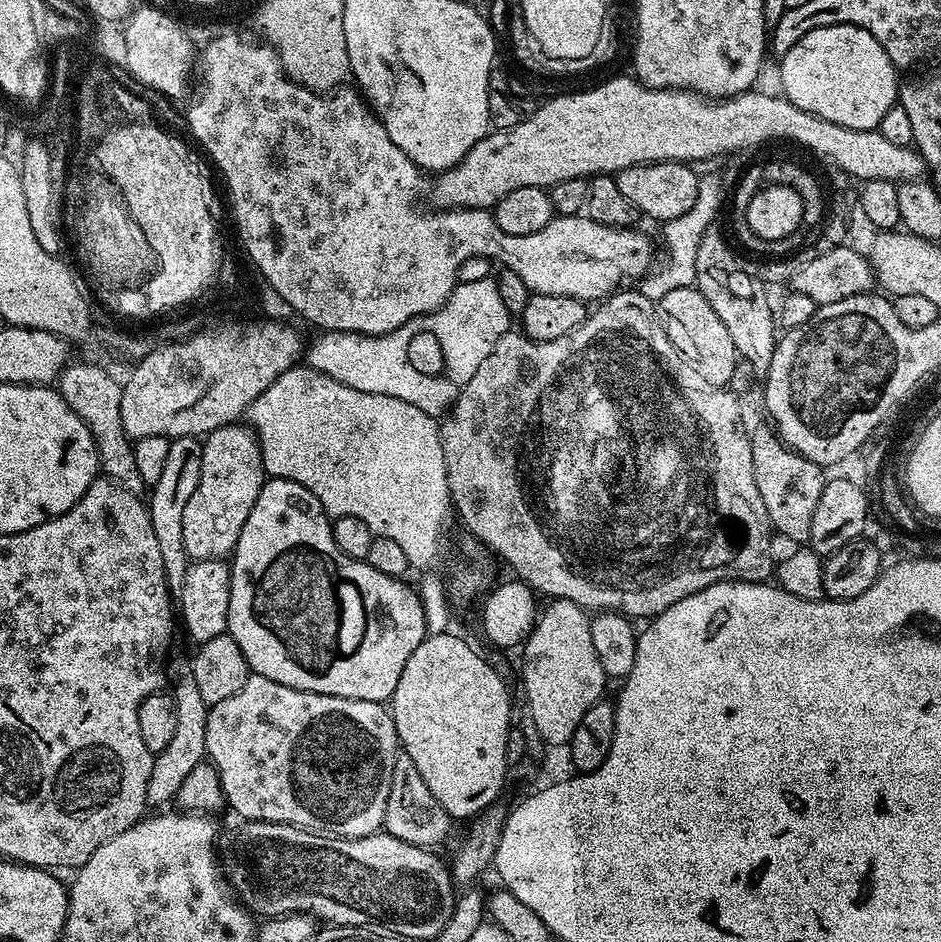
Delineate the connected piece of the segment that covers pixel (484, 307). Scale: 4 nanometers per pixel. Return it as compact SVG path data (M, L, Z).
M491 277L477 282L457 283L443 306L426 315L410 318L410 324L418 324L419 332L434 334L441 343L446 376L459 386L474 376L500 337L511 329L510 321L512 315L504 306L497 281Z

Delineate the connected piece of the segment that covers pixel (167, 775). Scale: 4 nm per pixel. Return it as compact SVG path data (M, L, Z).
M184 670L177 678L176 685L170 688L170 695L176 703L178 722L174 729L174 739L166 746L166 750L155 753L150 770L150 782L146 782L146 802L152 810L160 810L171 805L178 790L182 790L182 782L186 782L190 770L194 770L194 766L205 763L206 760L206 718L210 705L202 702L202 694L194 682L191 671Z

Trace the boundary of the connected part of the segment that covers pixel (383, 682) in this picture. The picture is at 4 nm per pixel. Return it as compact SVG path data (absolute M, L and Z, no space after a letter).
M277 476L265 479L262 490L258 490L258 502L254 502L254 510L250 510L250 518L246 518L246 526L242 526L242 534L238 534L236 548L230 554L230 567L232 577L227 635L238 642L238 650L242 650L249 669L255 675L270 678L270 682L278 682L282 686L290 686L303 692L370 702L391 701L398 686L398 678L402 678L402 670L406 670L406 661L410 659L410 654L414 654L414 650L418 650L426 635L419 594L412 584L403 584L405 581L401 577L382 574L382 570L374 570L374 566L370 566L367 560L355 560L342 554L342 550L338 550L334 542L332 520L325 512L322 502L318 502L318 498L314 498L314 494L306 490L306 486L298 486L298 482L290 482Z

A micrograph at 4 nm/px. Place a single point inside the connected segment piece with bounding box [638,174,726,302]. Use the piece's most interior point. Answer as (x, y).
(681, 237)

